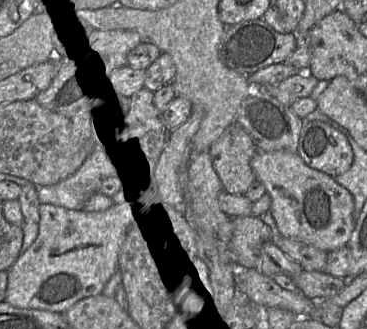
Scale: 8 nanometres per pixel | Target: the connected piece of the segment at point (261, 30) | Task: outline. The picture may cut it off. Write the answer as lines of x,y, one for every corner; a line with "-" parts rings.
261,18
225,25
219,57
227,68
249,77
269,65
283,63
296,48
293,33
278,33

